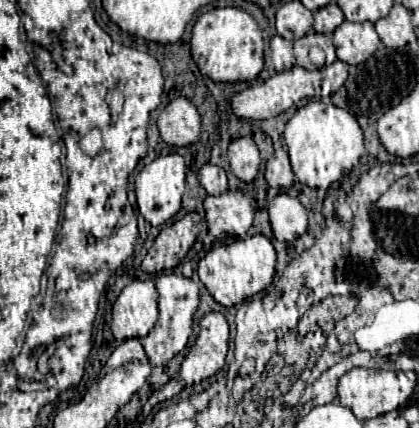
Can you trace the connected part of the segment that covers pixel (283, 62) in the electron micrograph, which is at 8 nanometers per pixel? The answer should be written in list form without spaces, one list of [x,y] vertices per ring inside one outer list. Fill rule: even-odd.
[[[275,35],[271,39],[271,59],[275,65],[275,71],[287,71],[295,65],[295,55],[293,55],[293,43]]]

